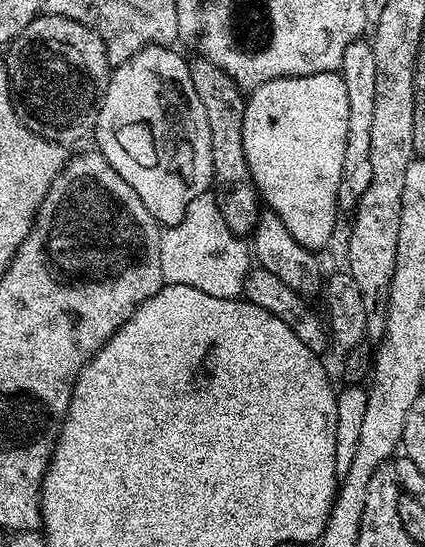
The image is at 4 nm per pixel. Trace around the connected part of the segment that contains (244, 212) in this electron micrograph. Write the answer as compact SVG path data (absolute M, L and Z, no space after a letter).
M196 55L188 61L190 79L194 79L194 91L202 99L206 110L206 123L210 123L210 163L212 184L210 192L216 198L218 211L226 219L226 227L235 237L247 238L256 232L256 224L262 212L260 193L256 190L254 175L250 175L250 163L246 163L246 147L242 147L242 119L244 118L245 90L241 89L226 71L210 59Z

